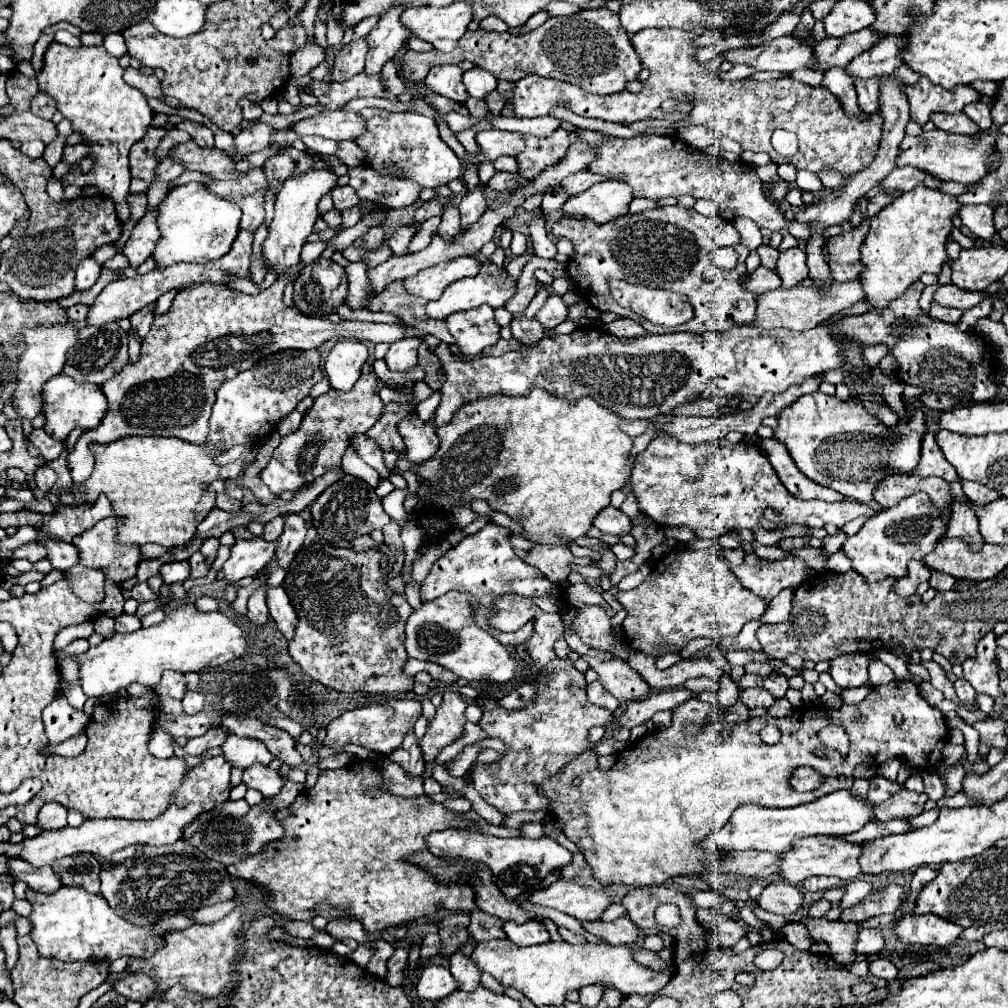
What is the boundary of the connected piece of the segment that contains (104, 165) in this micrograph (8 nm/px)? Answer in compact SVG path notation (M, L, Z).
M52 42L44 54L44 68L38 74L38 88L56 98L58 110L64 118L72 120L74 130L82 132L84 140L92 144L94 168L90 174L80 174L78 166L74 166L74 170L66 174L64 182L80 188L88 184L96 186L102 194L116 202L116 214L119 220L126 222L130 218L126 200L130 186L130 148L144 136L154 116L146 96L124 82L124 68L118 58L104 50L104 46L72 48L58 42Z

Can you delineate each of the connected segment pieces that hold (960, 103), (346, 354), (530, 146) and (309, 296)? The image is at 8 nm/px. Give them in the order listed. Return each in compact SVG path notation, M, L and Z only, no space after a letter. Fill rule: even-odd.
M924 76L906 88L906 96L910 102L910 118L920 126L928 122L932 112L960 114L966 104L980 100L980 94L972 86L956 86L954 90L944 90Z
M340 340L330 350L324 372L334 390L350 390L360 378L360 368L368 360L368 348L358 340Z
M556 132L550 138L526 138L526 150L518 156L520 176L524 180L536 180L546 168L558 164L568 150L568 134Z
M316 260L310 272L312 282L294 282L294 306L306 316L326 316L336 312L348 296L348 280L344 268L332 260Z

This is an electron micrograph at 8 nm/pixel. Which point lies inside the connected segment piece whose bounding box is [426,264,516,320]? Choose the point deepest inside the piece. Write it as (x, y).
(491, 286)

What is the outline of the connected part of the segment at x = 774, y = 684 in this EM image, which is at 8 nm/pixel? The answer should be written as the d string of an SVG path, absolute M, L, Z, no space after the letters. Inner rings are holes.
M772 672L764 678L764 688L770 690L774 694L774 698L784 698L784 694L788 690L788 678L778 672Z

